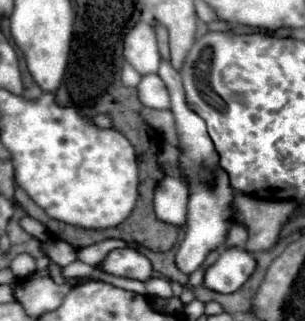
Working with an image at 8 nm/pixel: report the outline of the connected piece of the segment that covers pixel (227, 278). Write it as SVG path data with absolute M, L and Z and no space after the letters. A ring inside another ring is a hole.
M225 248L221 250L215 264L205 270L203 286L219 292L231 294L239 290L255 270L255 258L243 248Z

